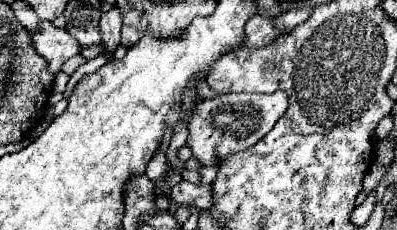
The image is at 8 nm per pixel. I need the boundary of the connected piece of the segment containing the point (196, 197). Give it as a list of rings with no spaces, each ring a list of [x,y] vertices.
[[[181,180],[177,186],[169,188],[169,198],[177,206],[187,206],[195,210],[205,210],[211,206],[211,190]]]

